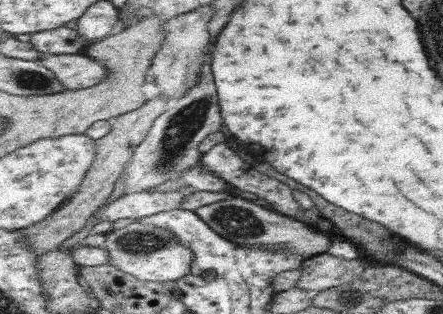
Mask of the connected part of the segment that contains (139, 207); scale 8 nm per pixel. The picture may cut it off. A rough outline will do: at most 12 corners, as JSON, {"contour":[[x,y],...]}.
{"contour":[[185,185],[168,192],[128,193],[100,207],[97,221],[138,221],[182,208],[196,192]]}

